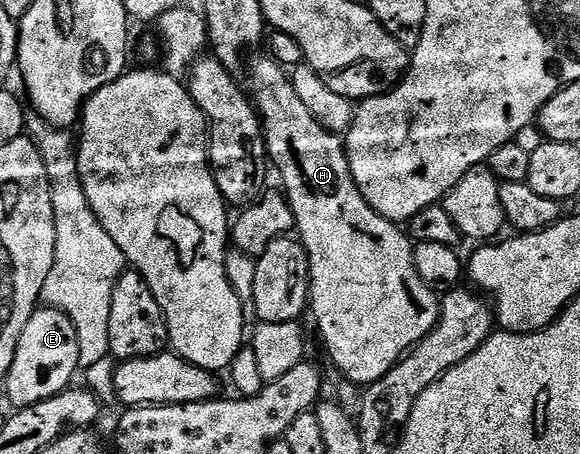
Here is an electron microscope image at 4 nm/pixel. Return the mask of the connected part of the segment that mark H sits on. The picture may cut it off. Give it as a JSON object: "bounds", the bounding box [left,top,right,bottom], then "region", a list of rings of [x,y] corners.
{"bounds":[248,56,441,388],"region":[[[271,56],[264,57],[250,64],[248,89],[265,135],[263,149],[281,177],[280,185],[293,209],[296,233],[309,257],[311,314],[313,310],[317,330],[325,341],[325,350],[337,365],[338,372],[358,388],[364,388],[387,376],[394,364],[417,346],[431,328],[435,328],[441,318],[441,304],[438,295],[423,284],[419,272],[415,272],[414,243],[408,233],[398,223],[375,213],[359,192],[351,176],[344,141],[326,130],[322,119],[303,104],[286,67],[280,66]]]}

